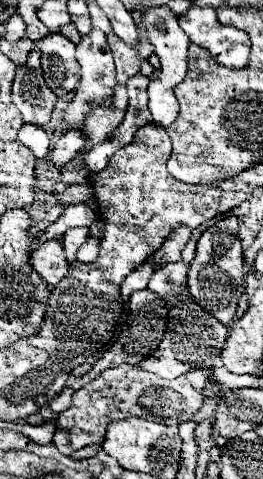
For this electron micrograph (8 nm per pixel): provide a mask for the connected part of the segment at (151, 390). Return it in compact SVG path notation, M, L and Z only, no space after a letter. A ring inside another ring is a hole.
M126 363L120 367L106 369L100 377L80 387L72 397L72 407L60 413L56 433L62 433L64 437L68 437L70 443L74 443L74 449L78 450L92 443L102 443L106 427L112 421L120 421L128 417L140 417L162 425L182 425L196 415L196 411L204 405L206 397L218 395L226 389L228 387L218 383L214 377L206 383L204 389L194 389L186 377L178 377L170 381L154 373L148 373L138 365Z

